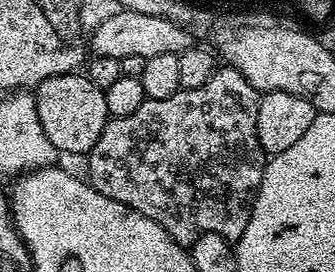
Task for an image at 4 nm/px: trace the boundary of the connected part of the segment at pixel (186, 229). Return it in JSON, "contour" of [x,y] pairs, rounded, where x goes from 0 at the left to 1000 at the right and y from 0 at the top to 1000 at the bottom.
{"contour":[[[663,239],[633,268],[633,283],[621,283],[621,298],[609,298],[609,313],[585,313],[585,327],[549,320],[513,342],[513,357],[436,360],[418,386],[418,401],[406,401],[406,415],[382,415],[382,430],[319,434],[287,533],[275,533],[263,581],[254,588],[260,592],[257,614],[269,625],[269,643],[263,640],[269,684],[290,695],[310,724],[334,724],[334,739],[358,739],[358,754],[382,754],[406,768],[406,783],[430,783],[430,798],[466,813],[466,827],[490,838],[528,893],[573,901],[609,857],[645,857],[672,879],[707,886],[728,857],[728,842],[740,842],[746,772],[770,717],[770,684],[782,676],[782,640],[791,636],[800,596],[800,574],[782,551],[776,518],[764,504],[764,415],[773,360],[776,342],[734,294],[728,268],[716,268],[684,239]]]}

